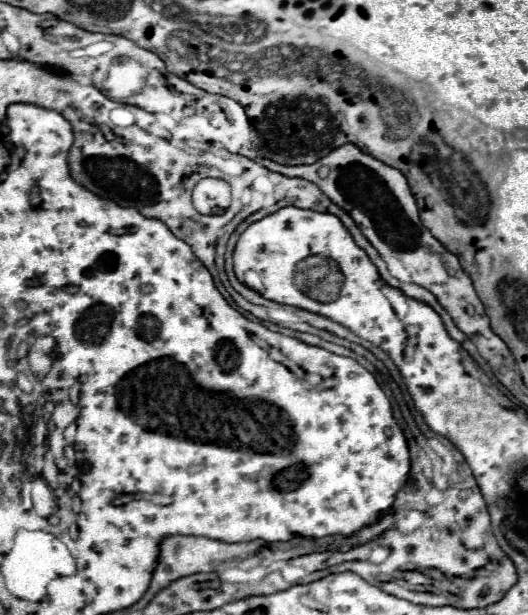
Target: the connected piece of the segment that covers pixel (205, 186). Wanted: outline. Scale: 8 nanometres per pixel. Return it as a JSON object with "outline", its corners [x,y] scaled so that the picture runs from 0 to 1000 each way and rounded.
{"outline":[[[384,289],[373,299],[373,315],[381,315],[384,332],[411,332],[411,348],[422,348],[438,332],[438,306],[415,289]]]}

